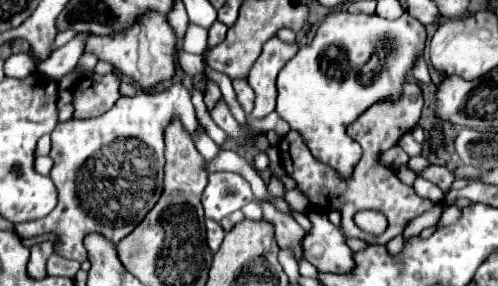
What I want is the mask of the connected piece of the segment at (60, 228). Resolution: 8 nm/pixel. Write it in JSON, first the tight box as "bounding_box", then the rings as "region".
{"bounding_box":[16,83,220,263],"region":[[[182,83],[172,85],[172,111],[168,103],[170,95],[166,91],[140,91],[134,97],[120,97],[116,105],[102,117],[90,121],[70,119],[58,123],[52,131],[50,151],[54,161],[50,179],[58,189],[58,205],[38,221],[16,225],[16,233],[22,239],[42,233],[56,233],[60,237],[56,253],[80,263],[86,261],[86,249],[82,245],[86,233],[98,231],[112,243],[118,243],[122,237],[126,237],[162,195],[164,127],[170,123],[172,115],[182,115],[184,128],[206,161],[216,159],[220,153],[220,147],[206,133],[197,134],[198,123],[190,103],[190,91]]]}

